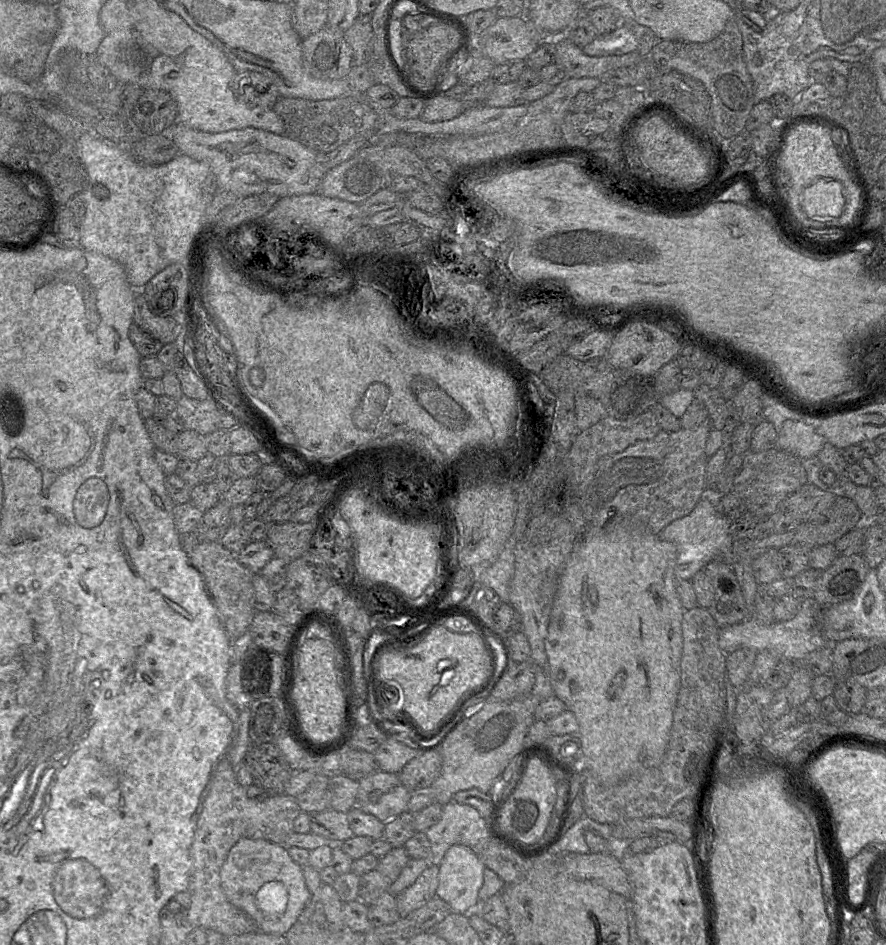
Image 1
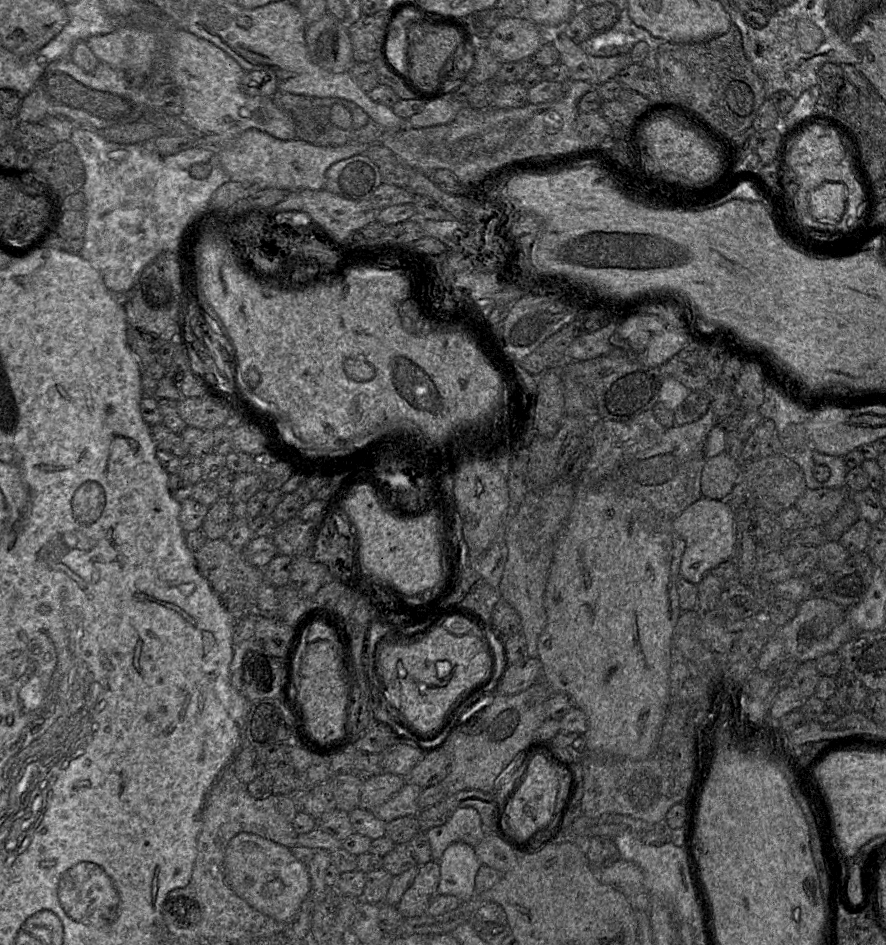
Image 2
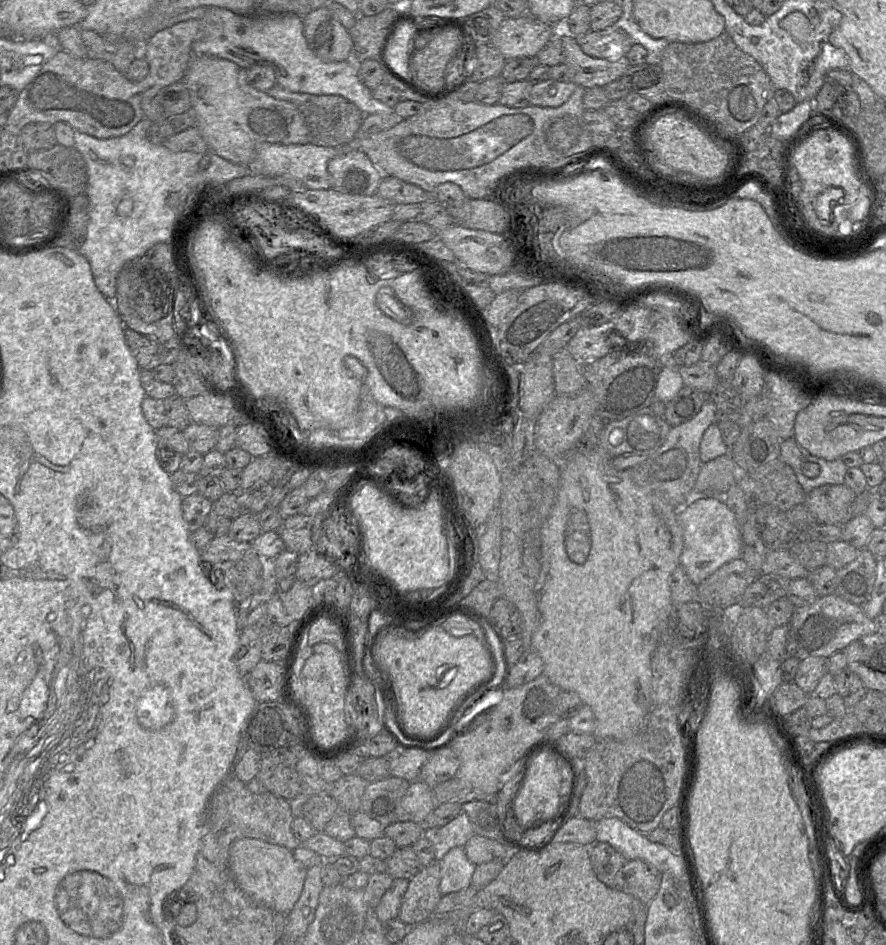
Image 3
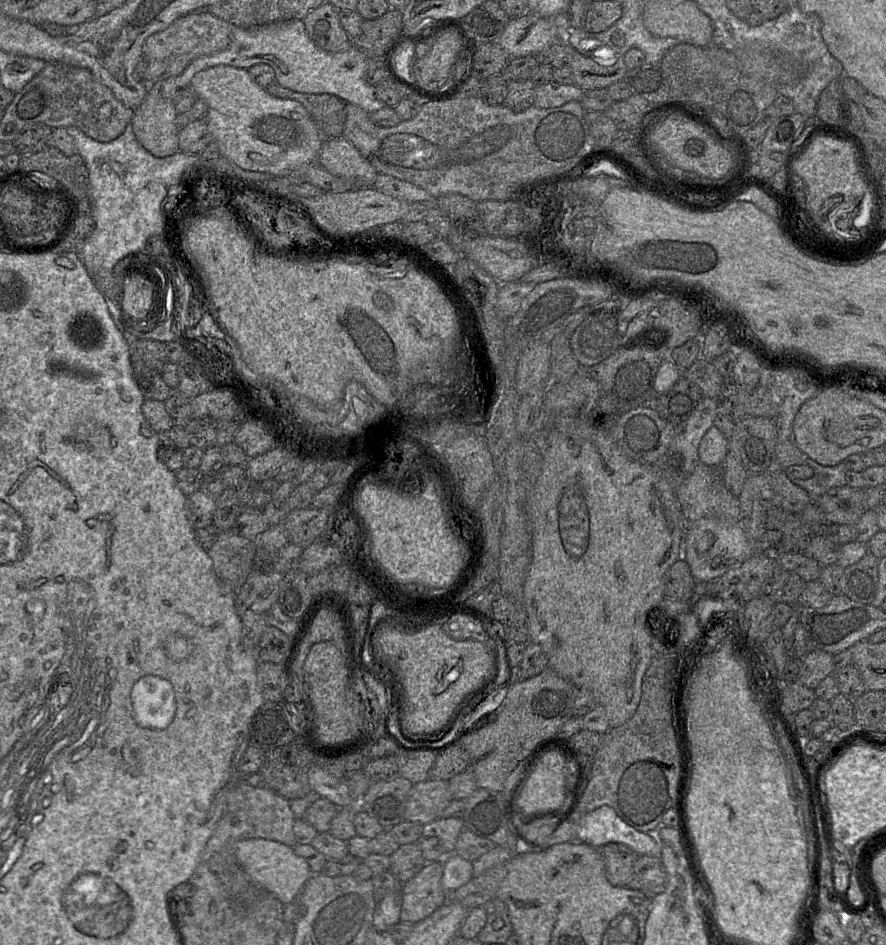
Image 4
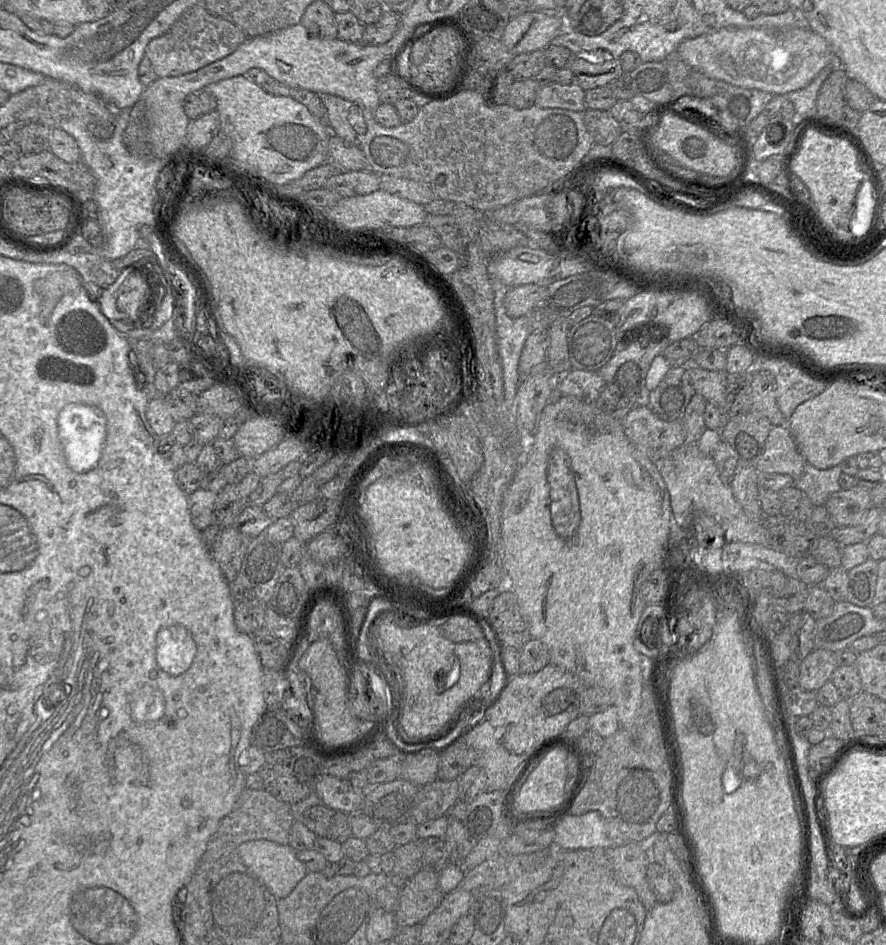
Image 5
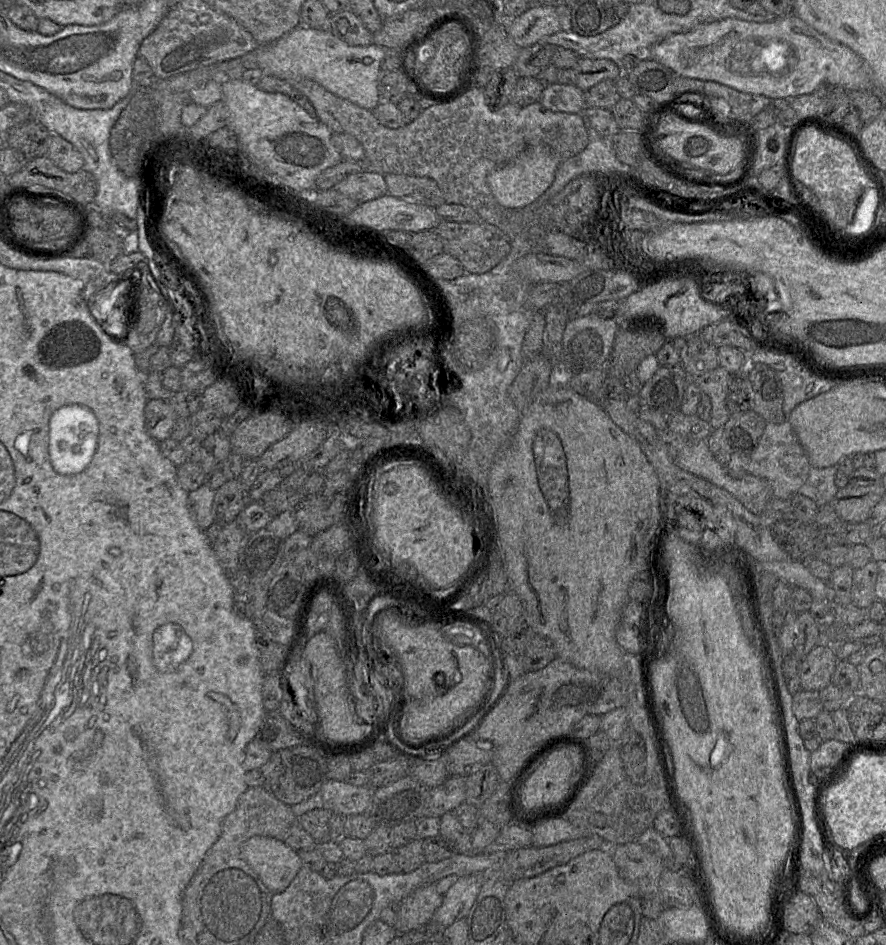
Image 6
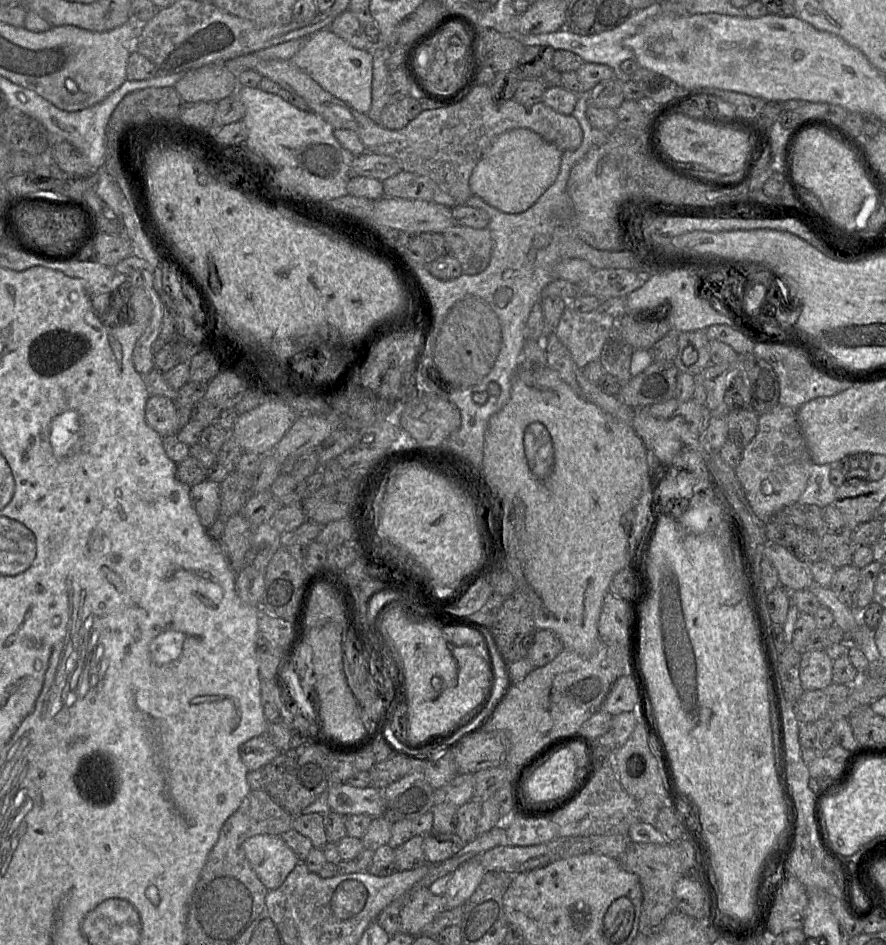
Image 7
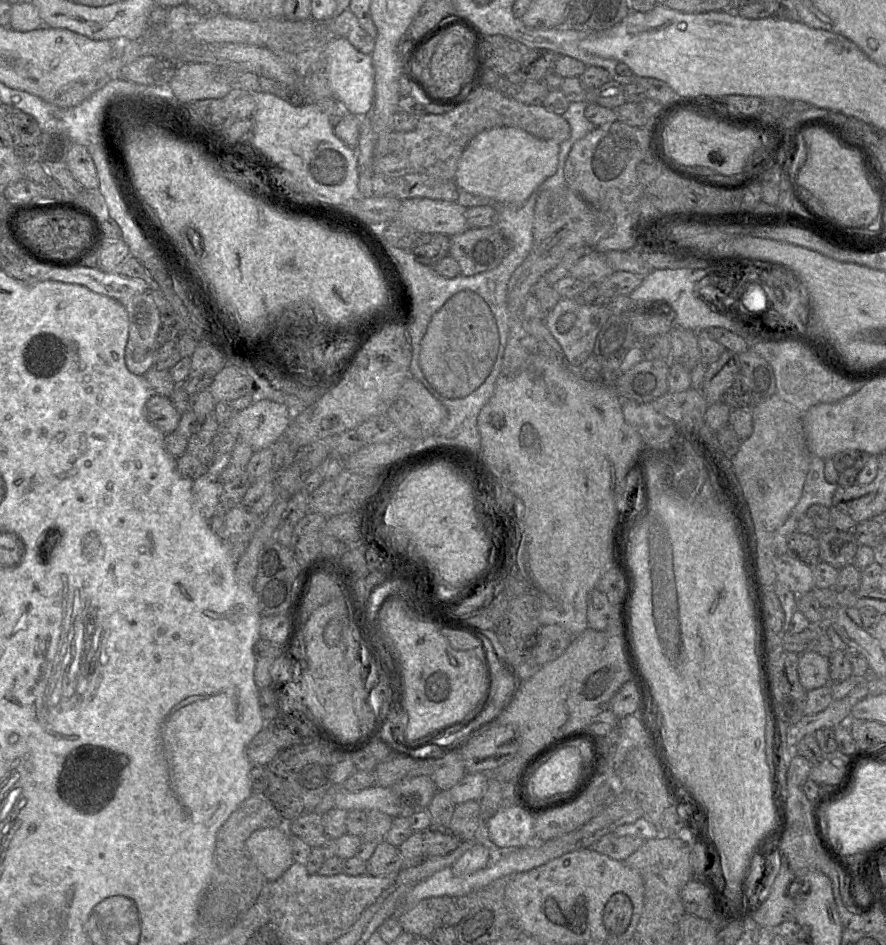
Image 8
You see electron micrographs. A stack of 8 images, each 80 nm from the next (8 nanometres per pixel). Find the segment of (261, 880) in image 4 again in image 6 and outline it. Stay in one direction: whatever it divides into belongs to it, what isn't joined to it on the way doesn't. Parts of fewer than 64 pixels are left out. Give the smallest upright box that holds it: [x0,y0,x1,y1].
[241,836,302,894]

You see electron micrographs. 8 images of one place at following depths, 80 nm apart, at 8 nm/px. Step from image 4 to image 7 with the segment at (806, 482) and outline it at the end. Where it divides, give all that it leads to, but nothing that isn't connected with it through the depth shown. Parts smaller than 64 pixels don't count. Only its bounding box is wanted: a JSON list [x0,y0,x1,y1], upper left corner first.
[797,464,837,509]

